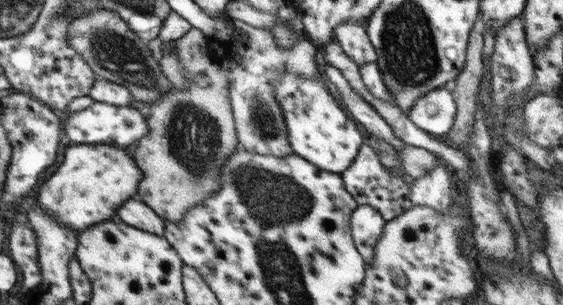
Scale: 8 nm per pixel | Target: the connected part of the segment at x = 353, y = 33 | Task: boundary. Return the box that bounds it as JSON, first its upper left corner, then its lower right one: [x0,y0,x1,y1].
[334,21,379,67]

